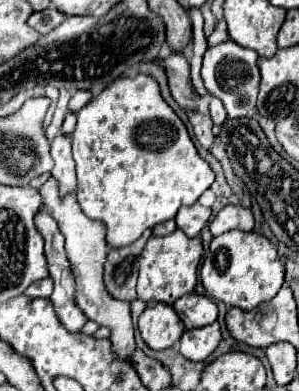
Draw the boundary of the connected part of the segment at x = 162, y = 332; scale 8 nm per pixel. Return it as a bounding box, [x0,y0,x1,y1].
[139,302,185,350]

